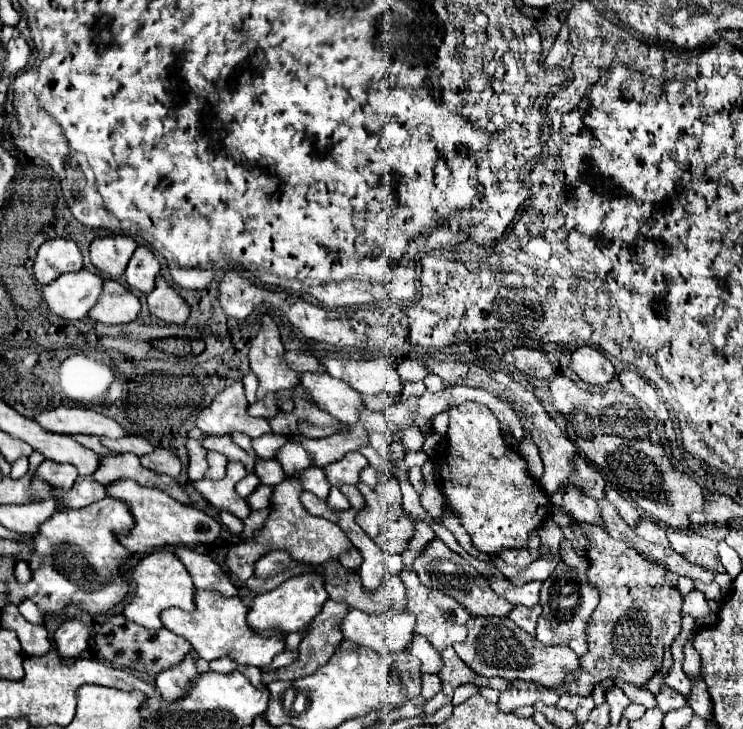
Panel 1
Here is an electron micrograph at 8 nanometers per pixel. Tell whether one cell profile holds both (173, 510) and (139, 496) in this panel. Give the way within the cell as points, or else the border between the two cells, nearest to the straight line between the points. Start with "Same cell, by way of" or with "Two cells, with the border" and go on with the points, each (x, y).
Same cell, by way of (169, 502)

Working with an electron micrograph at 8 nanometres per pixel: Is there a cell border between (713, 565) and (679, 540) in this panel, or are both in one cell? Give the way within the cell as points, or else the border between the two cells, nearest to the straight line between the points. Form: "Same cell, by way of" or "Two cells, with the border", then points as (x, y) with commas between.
Same cell, by way of (700, 546)

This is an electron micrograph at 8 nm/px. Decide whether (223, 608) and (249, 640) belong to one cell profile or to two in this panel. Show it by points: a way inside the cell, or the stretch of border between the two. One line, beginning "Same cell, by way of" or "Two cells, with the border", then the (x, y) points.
Same cell, by way of (233, 629)

